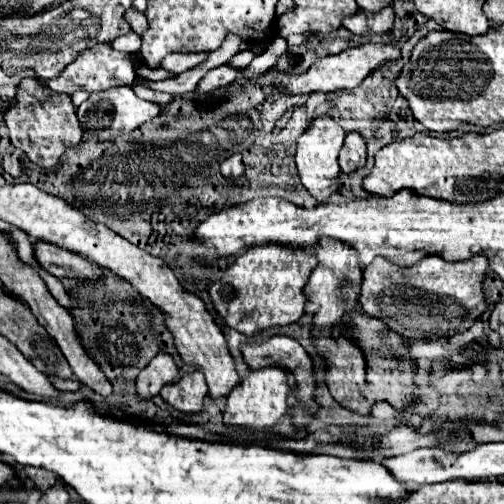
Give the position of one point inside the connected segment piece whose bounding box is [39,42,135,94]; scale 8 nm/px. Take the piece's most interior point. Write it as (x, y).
(94, 69)

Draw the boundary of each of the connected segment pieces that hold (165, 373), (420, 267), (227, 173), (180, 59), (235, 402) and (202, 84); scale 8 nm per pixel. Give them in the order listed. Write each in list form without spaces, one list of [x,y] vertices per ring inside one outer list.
[[[159,352],[145,366],[145,370],[141,370],[139,376],[137,376],[137,392],[139,392],[139,396],[151,398],[151,396],[159,394],[163,384],[173,382],[177,378],[177,374],[179,374],[179,370],[177,370],[177,364],[175,364],[173,356],[167,354],[167,352]]]
[[[427,254],[417,264],[401,268],[377,256],[363,270],[359,294],[361,310],[383,320],[393,332],[405,338],[449,338],[471,328],[473,320],[485,312],[481,280],[489,272],[485,256],[471,256],[463,262],[447,262],[439,254]]]
[[[233,154],[229,156],[223,164],[221,164],[221,174],[227,180],[239,180],[245,174],[245,166],[241,162],[241,154]]]
[[[207,52],[187,54],[171,53],[167,58],[165,58],[165,60],[163,60],[161,68],[171,70],[171,72],[175,72],[175,74],[181,74],[183,70],[189,70],[189,68],[193,68],[193,66],[201,64],[207,56],[209,56],[209,53]]]
[[[277,364],[259,368],[259,370],[249,368],[241,376],[241,382],[227,396],[227,408],[223,412],[223,422],[229,426],[247,426],[253,430],[271,428],[287,412],[287,396],[289,396],[289,382],[287,382],[285,368],[279,368]]]
[[[219,66],[219,68],[213,68],[209,70],[197,84],[197,88],[191,92],[193,96],[207,96],[211,94],[213,90],[221,88],[221,86],[227,86],[231,84],[233,80],[237,78],[237,70],[231,68],[231,66]]]

